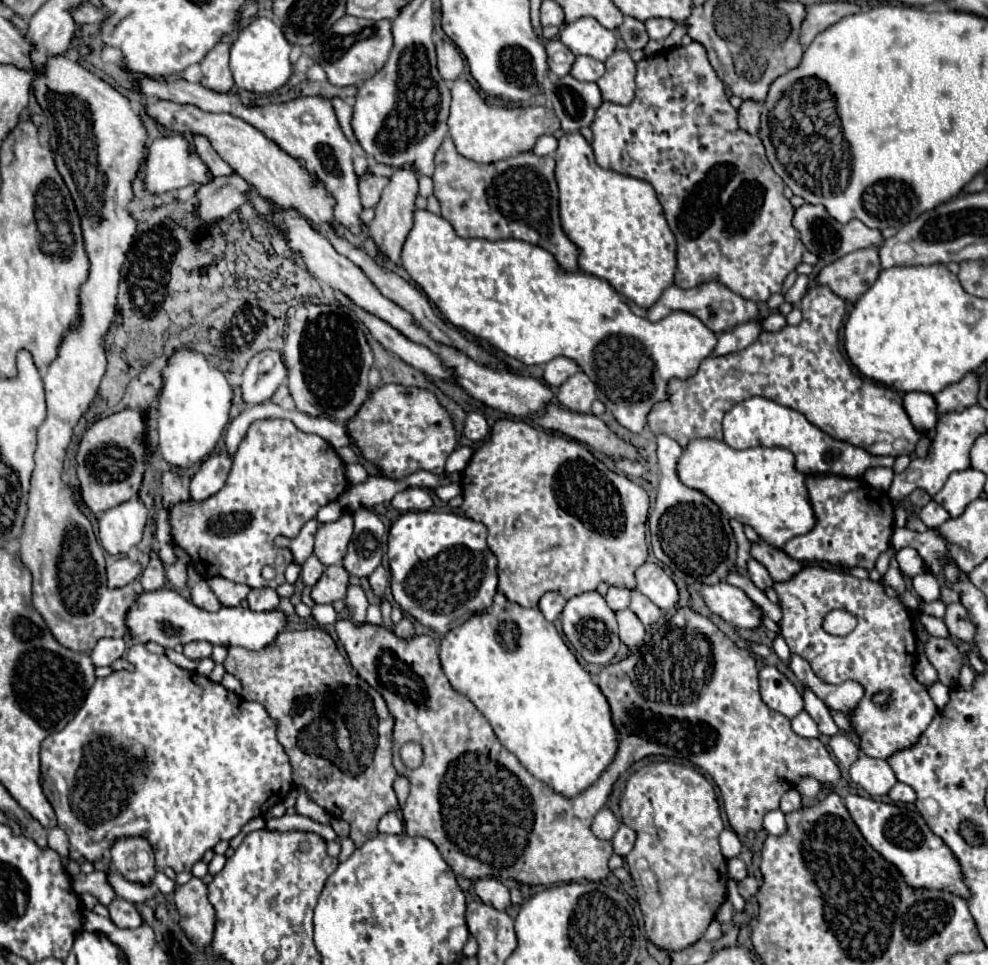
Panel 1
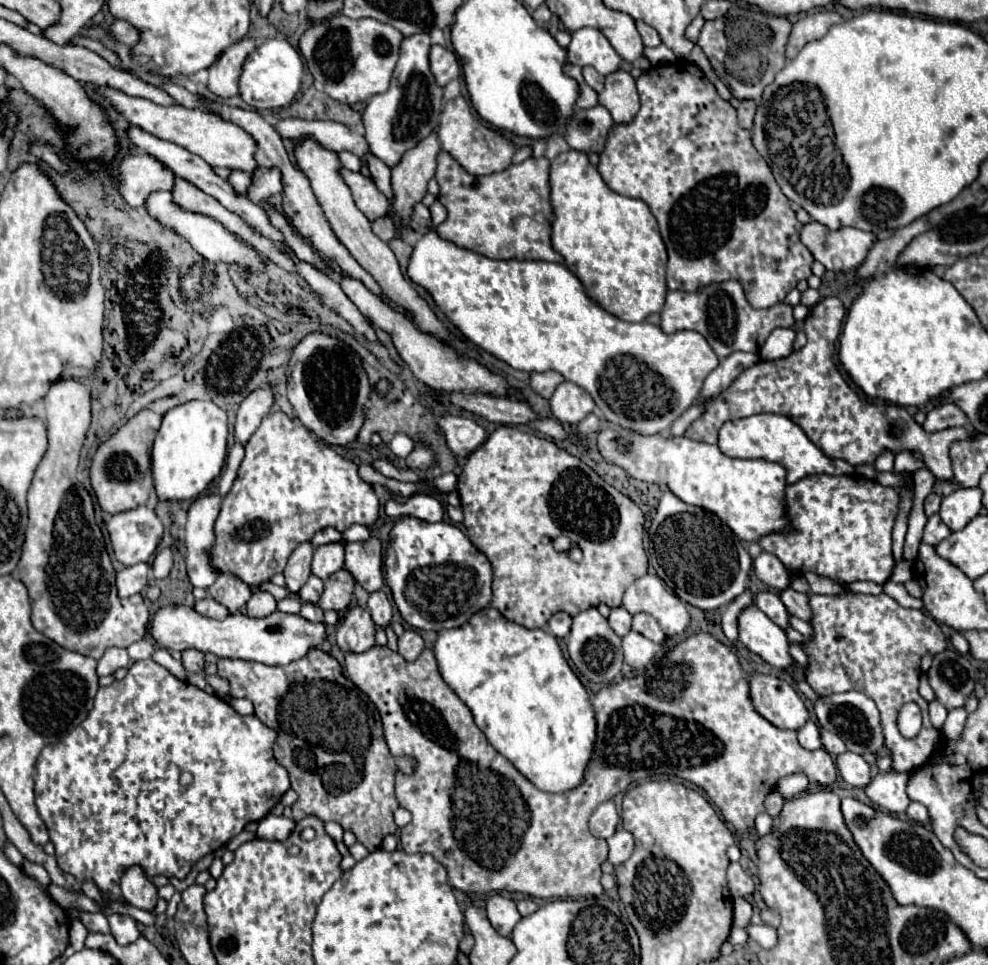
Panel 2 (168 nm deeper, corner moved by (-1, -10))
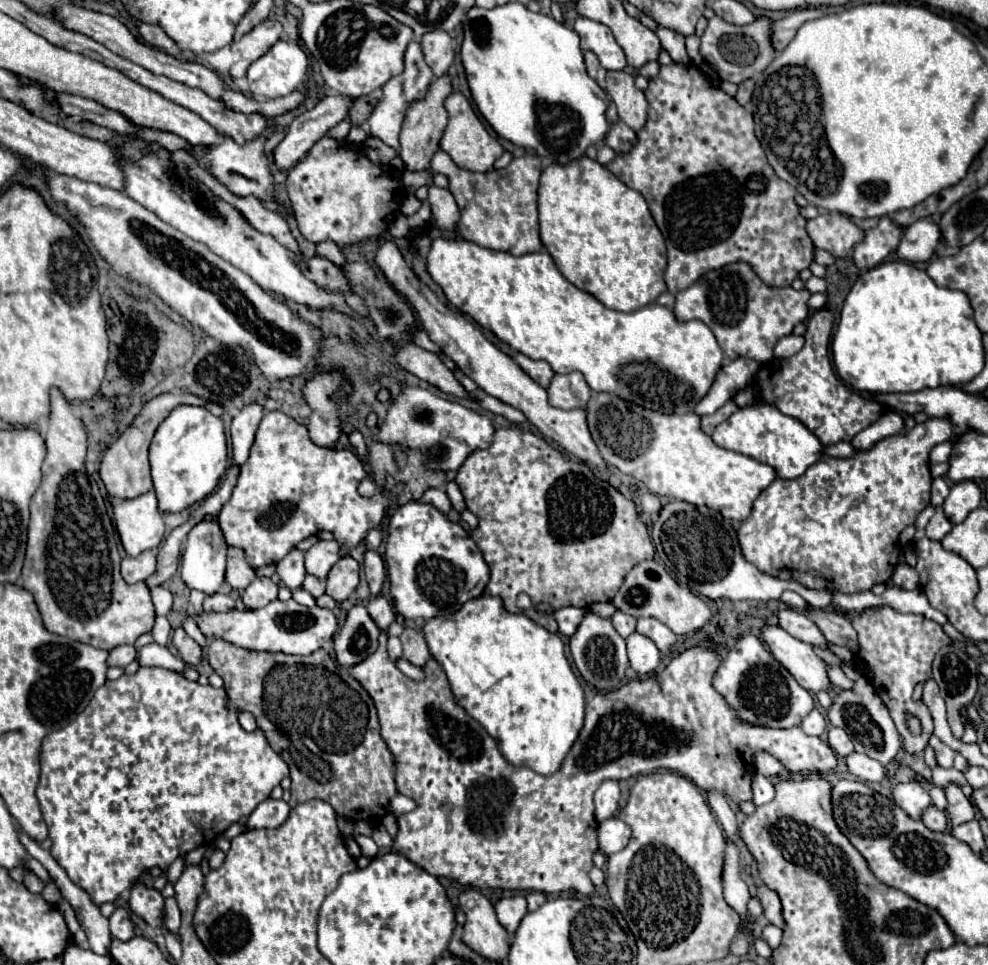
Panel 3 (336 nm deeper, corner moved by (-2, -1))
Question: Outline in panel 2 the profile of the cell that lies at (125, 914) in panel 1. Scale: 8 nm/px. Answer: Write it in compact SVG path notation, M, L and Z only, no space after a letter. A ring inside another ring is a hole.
M109 914L109 926L111 926L111 934L115 936L115 940L121 946L127 946L141 936L139 930L137 930L137 922L131 916Z

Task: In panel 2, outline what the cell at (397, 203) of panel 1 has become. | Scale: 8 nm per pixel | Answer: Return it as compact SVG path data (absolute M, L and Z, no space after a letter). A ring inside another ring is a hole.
M437 132L423 138L415 148L407 150L401 162L391 170L391 184L395 192L395 214L409 222L411 210L415 202L421 202L427 192L427 182L435 174L435 160L441 146L437 140Z

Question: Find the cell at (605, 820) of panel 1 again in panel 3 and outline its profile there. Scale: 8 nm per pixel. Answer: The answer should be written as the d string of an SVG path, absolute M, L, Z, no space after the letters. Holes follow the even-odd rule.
M604 781L600 789L594 793L594 805L596 805L596 821L602 823L606 819L612 819L618 811L620 801L620 787L616 781Z

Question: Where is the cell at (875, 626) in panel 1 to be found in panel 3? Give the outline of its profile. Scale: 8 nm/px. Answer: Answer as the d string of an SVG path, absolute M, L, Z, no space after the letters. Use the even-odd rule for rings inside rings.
M888 605L870 607L860 613L842 611L842 615L852 621L852 627L858 633L856 657L862 661L862 667L864 667L862 671L864 671L866 679L874 685L876 693L888 707L888 711L896 723L896 729L904 739L904 751L922 753L924 747L928 745L928 737L934 729L934 723L932 723L932 713L924 705L924 701L914 699L914 687L918 681L930 679L932 659L934 659L936 651L940 651L942 647L946 647L950 643L950 637L946 637L946 633L942 631L942 627L936 621L926 619L924 615L900 613ZM906 713L920 717L922 729L924 729L922 735L918 735L918 737L910 735L910 731L906 727Z

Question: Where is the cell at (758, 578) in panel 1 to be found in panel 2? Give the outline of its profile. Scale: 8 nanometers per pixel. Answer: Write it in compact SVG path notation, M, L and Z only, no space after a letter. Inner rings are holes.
M759 592L757 596L757 608L761 612L765 612L777 626L781 626L783 630L787 630L791 624L789 624L789 612L787 608L783 606L783 602L779 600L777 594L771 594L771 592Z

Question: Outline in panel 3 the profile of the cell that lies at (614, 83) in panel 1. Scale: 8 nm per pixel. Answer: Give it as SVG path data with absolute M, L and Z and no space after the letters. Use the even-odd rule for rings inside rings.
M624 71L606 73L606 91L618 107L618 117L634 131L646 123L646 97L634 85L634 77Z

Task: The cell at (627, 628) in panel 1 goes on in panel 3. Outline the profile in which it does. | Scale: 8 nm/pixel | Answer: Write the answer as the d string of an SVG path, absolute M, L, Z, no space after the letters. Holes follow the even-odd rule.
M634 631L632 635L626 637L626 645L628 645L630 665L638 675L648 675L656 671L660 663L660 651L656 643L652 643L652 639Z

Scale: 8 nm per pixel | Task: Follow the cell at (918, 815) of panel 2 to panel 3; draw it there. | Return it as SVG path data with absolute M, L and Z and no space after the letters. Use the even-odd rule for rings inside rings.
M934 805L926 807L922 813L922 823L932 831L948 831L948 817L944 811L938 811Z

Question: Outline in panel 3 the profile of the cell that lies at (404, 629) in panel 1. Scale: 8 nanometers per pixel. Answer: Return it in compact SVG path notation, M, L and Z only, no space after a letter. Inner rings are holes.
M404 627L400 641L402 641L402 649L404 649L404 659L408 659L412 665L420 667L430 659L430 649L428 649L426 639L420 631Z

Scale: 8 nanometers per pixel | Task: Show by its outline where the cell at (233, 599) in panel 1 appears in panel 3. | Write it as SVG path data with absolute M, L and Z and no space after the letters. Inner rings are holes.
M230 547L228 549L228 565L226 565L226 583L236 591L244 591L248 587L248 583L252 583L254 577L256 577L256 573L246 563L242 551Z

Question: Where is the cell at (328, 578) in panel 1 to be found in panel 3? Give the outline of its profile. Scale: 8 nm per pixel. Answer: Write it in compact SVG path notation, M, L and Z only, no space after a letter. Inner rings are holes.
M350 555L342 557L328 573L326 593L338 603L348 599L354 593L354 589L358 587L358 571L360 567Z

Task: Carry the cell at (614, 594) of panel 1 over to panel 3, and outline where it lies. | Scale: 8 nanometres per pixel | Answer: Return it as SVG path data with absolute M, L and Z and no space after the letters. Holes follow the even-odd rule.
M616 611L612 617L610 617L612 625L616 627L616 631L622 635L622 637L628 637L632 631L636 631L636 619L628 613L622 613L622 611Z

